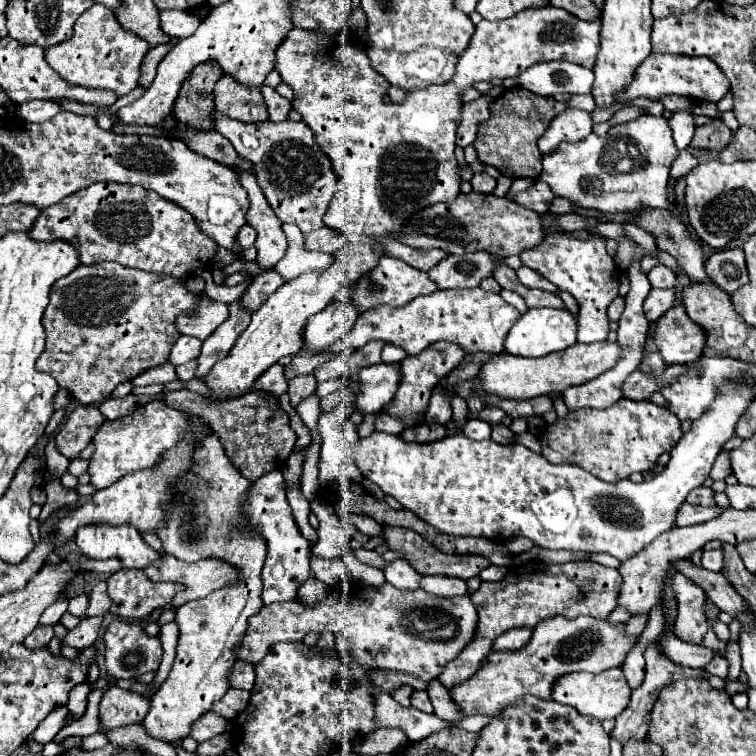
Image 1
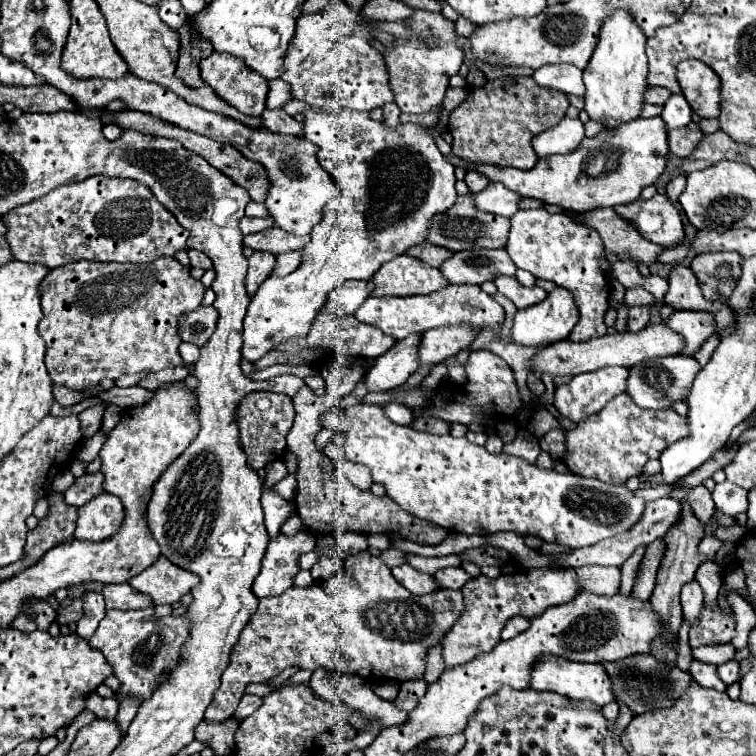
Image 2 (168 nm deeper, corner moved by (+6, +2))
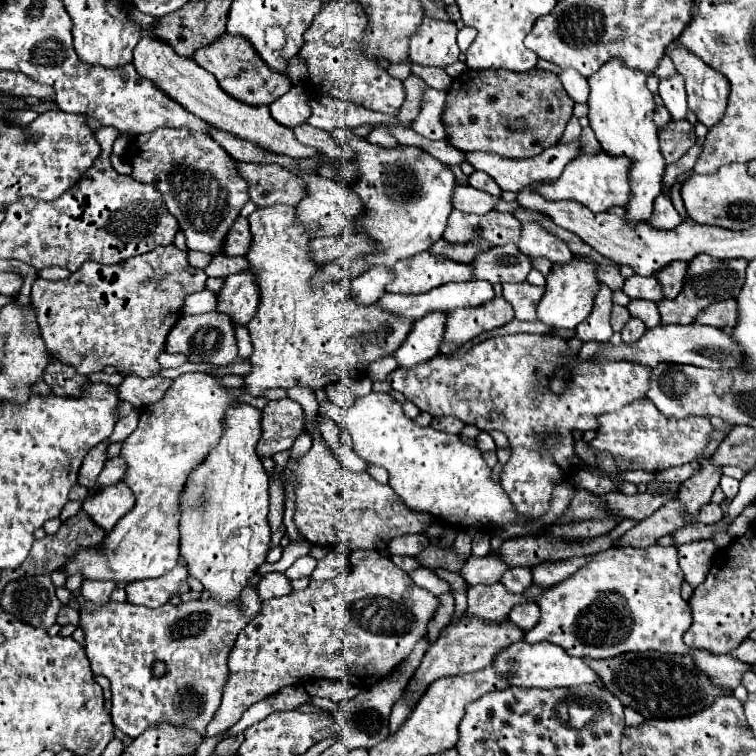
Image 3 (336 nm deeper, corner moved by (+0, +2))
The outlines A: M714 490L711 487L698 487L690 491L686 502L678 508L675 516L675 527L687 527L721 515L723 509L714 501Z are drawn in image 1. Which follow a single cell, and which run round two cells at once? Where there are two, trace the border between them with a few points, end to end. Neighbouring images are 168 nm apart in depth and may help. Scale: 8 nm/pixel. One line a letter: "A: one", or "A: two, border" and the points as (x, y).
A: two, border (686, 502), (702, 506), (716, 506)

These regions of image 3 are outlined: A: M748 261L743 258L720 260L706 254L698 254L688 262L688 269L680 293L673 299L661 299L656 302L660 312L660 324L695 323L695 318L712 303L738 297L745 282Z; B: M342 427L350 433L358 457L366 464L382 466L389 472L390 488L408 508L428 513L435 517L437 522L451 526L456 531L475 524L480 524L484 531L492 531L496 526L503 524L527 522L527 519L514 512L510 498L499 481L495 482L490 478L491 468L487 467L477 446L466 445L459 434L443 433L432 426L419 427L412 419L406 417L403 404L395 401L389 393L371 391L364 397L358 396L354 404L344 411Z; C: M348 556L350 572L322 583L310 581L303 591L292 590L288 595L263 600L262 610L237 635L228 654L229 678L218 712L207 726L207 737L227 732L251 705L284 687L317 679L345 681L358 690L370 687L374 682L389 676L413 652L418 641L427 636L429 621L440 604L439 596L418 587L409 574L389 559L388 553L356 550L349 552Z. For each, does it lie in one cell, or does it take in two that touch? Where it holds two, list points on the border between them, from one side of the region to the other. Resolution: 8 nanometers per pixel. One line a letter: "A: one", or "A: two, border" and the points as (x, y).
A: one
B: one
C: one

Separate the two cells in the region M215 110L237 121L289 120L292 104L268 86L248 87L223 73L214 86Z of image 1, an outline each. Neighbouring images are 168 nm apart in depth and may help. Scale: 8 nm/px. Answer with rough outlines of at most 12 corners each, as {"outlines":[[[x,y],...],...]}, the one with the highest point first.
{"outlines":[[[223,73],[215,110],[237,121],[268,120],[261,86]],[[261,86],[268,120],[289,120],[292,104],[276,89]]]}

